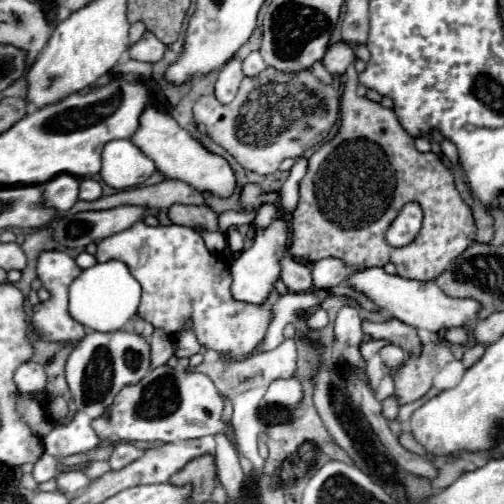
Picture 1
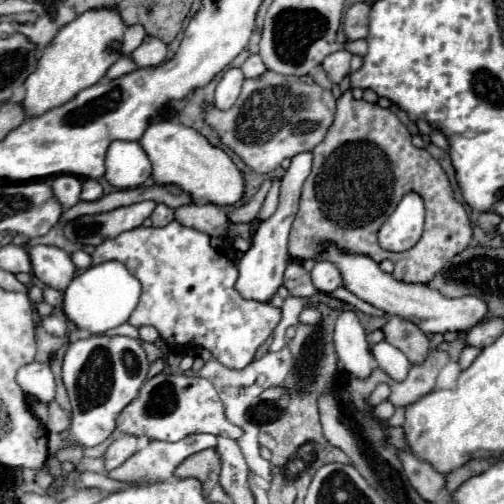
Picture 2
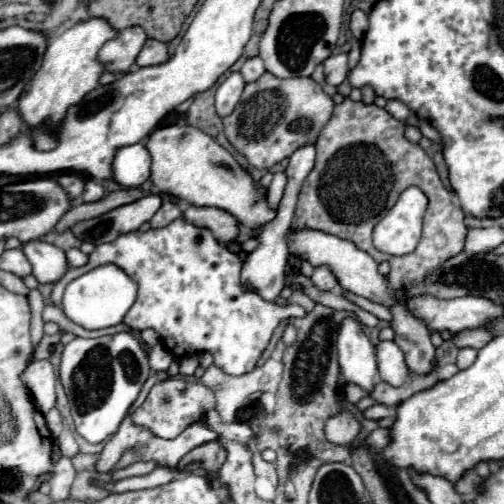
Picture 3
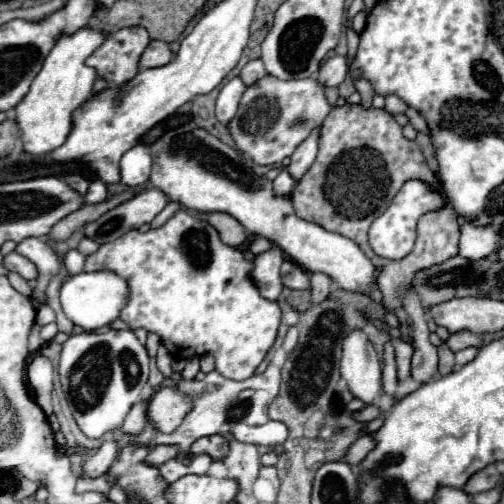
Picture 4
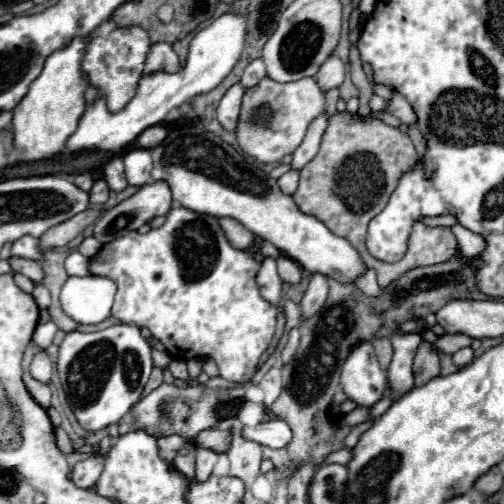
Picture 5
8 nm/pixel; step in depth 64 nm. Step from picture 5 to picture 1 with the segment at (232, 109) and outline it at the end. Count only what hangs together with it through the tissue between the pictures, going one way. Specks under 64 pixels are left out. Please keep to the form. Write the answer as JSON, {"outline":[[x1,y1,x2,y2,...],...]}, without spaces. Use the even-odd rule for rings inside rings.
{"outline":[[232,58,228,64,224,64,224,68,220,68,220,76,214,90,214,96,218,98,220,104,230,104,236,98,242,78,244,72,242,72,242,62,238,58]]}

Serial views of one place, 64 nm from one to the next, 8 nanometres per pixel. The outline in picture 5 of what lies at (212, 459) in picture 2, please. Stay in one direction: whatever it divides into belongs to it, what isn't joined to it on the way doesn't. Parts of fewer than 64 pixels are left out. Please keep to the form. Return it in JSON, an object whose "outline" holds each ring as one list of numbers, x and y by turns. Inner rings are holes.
{"outline":[[210,428,210,430,200,432,196,442,198,442,198,446,212,448,216,452,226,452,230,448,230,442,232,442,232,432,220,430,220,428]]}

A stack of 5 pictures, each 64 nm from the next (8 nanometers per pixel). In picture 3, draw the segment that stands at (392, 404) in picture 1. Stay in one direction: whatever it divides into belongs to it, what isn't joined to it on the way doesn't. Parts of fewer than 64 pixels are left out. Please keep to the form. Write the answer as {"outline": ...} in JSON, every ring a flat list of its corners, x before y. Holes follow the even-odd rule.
{"outline":[[374,404,368,410,364,410,364,418,378,420,378,418,386,418,386,416,390,416,390,408,384,404]]}

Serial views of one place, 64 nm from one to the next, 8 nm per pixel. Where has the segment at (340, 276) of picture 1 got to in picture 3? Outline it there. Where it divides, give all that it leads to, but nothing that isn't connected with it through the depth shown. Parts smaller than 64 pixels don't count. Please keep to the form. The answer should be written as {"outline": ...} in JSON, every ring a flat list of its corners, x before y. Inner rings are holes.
{"outline":[[316,268,312,274,312,282,318,290,332,290,338,284,338,280,332,276,332,272,328,272,328,268]]}

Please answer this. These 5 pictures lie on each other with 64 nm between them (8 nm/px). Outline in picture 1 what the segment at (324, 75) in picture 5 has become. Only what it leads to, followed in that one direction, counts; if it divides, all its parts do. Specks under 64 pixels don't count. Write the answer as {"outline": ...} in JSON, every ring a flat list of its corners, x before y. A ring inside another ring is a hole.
{"outline":[[342,42,340,44,332,44,328,48,328,52,326,52,326,56,322,58,324,68,334,76,342,76,352,62,354,62,354,52]]}

